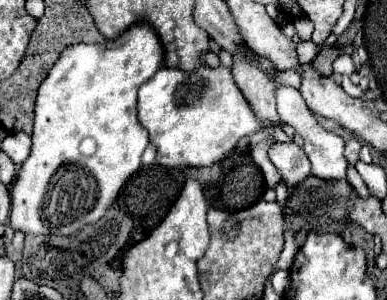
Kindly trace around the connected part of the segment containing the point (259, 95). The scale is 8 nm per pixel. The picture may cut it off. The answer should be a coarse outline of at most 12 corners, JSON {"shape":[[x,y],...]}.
{"shape":[[233,56],[233,80],[261,128],[279,128],[275,80]]}

